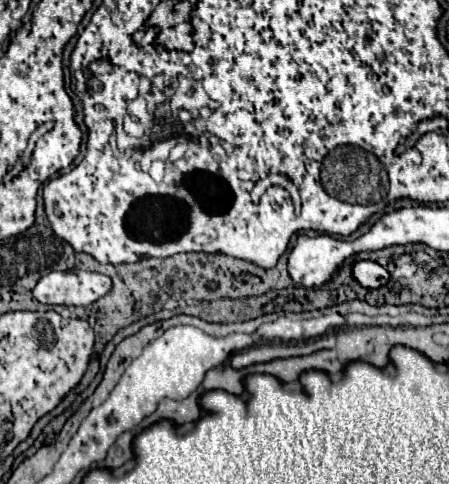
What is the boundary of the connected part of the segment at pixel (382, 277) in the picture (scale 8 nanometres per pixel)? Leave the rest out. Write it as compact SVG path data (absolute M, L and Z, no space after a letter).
M372 260L356 262L352 266L352 276L364 288L378 288L378 286L388 282L388 270Z

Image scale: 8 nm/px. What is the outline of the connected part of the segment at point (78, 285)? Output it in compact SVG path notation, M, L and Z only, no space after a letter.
M66 270L50 272L42 276L32 290L40 304L64 304L64 306L88 306L108 294L112 280L98 272Z

